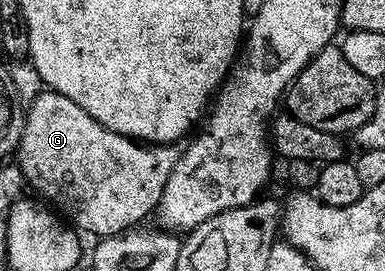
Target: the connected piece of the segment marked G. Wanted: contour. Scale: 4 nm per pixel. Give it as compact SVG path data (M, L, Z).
M45 89L43 93L33 100L32 106L30 102L27 107L24 136L18 147L18 165L24 172L25 183L31 189L33 186L41 199L51 203L81 231L89 230L95 236L107 236L139 227L143 223L140 221L147 214L149 217L160 205L166 180L170 180L170 172L174 172L174 164L178 164L181 151L172 144L145 144L122 136L94 120L94 116L90 116L86 108L74 104L70 96L62 96L50 89Z

